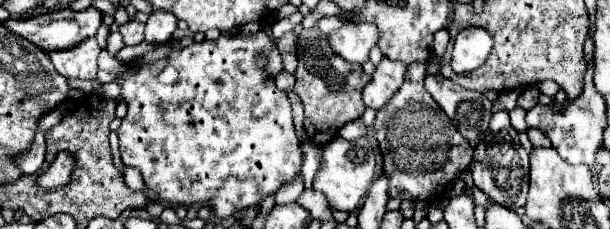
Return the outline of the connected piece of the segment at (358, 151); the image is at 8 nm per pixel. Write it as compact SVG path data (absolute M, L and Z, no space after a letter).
M337 135L333 141L329 141L323 147L323 159L321 159L321 167L313 179L313 189L325 193L331 207L353 213L359 209L369 185L373 183L375 169L377 169L375 147L367 135L359 137L355 141L347 141L341 135Z

